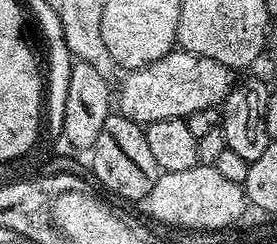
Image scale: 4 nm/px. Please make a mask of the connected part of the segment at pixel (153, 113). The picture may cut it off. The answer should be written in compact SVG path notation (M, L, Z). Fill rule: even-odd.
M174 48L167 56L124 76L119 113L142 124L172 118L186 119L200 110L212 110L231 89L229 67L180 48Z

